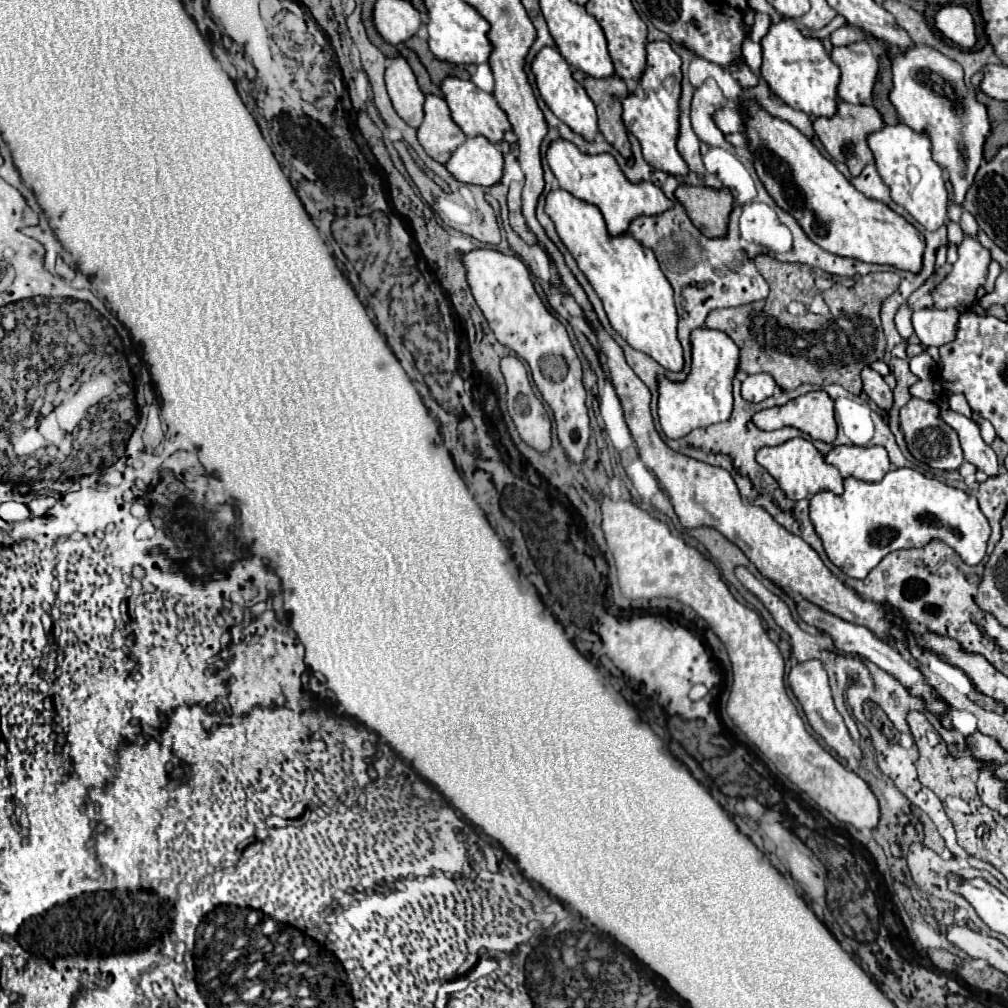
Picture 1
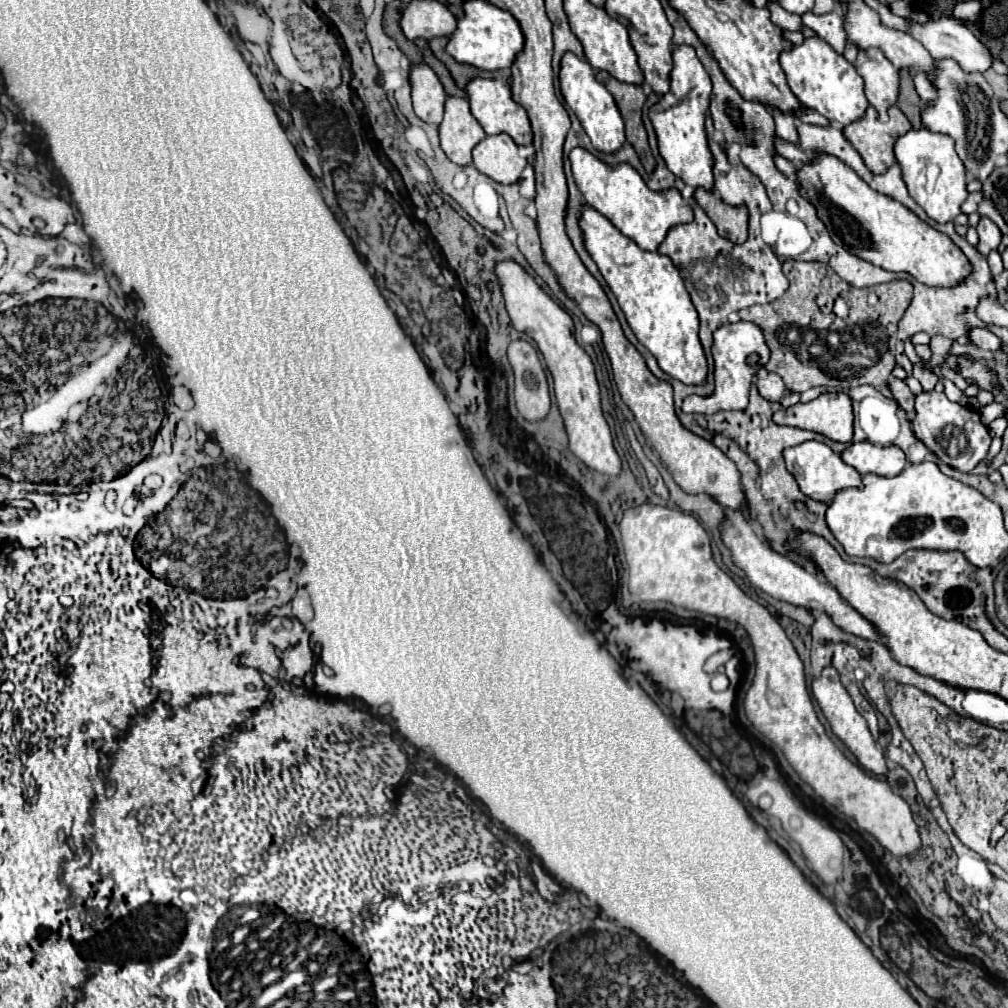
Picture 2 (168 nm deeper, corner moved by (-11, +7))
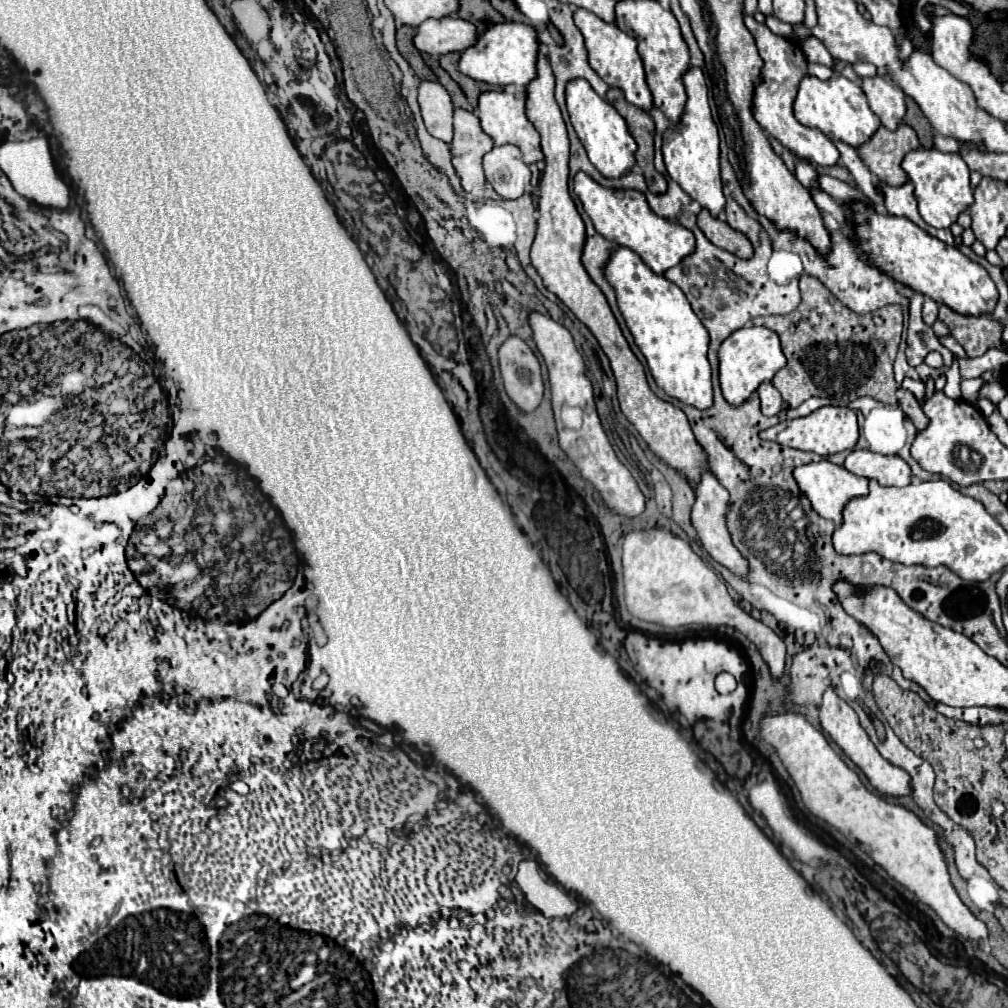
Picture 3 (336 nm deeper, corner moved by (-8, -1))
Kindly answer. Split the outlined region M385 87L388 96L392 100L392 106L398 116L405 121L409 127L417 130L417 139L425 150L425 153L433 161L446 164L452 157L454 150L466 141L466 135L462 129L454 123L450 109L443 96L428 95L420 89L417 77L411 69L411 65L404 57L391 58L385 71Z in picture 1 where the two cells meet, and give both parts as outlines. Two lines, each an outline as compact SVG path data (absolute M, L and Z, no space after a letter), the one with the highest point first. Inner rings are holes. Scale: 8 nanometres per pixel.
M404 57L391 58L385 71L385 87L398 116L418 130L424 120L425 93Z
M426 96L423 109L424 120L417 130L418 142L433 161L446 164L454 150L466 141L466 135L454 123L443 96Z

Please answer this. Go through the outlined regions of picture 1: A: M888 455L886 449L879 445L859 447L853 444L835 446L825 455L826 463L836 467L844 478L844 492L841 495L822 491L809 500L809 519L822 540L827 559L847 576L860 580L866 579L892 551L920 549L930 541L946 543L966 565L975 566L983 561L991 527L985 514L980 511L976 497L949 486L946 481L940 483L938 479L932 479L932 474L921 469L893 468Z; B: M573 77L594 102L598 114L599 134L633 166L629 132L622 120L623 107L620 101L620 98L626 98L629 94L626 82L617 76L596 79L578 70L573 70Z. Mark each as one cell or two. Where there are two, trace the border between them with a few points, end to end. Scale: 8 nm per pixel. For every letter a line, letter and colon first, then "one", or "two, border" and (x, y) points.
A: two, border (892, 467), (876, 481), (861, 480), (854, 476), (844, 478)
B: one

